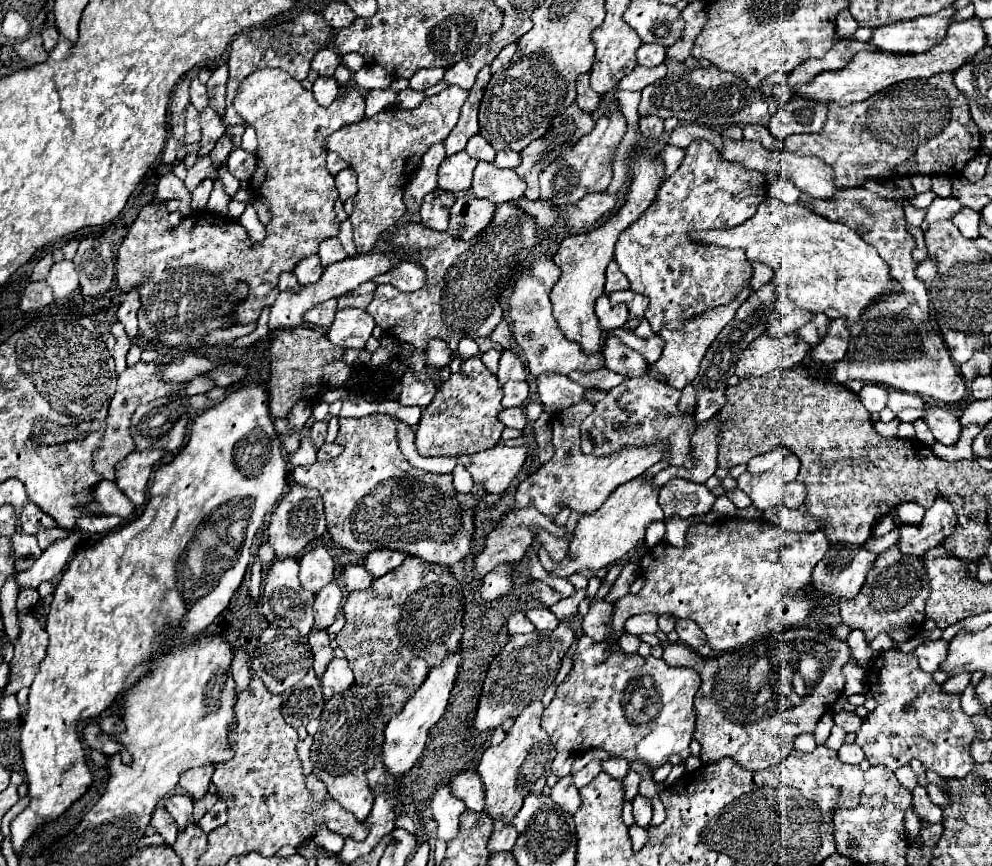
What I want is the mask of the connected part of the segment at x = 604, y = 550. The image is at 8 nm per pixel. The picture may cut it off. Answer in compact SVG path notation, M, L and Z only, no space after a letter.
M637 477L621 485L615 491L615 495L611 495L597 511L579 517L575 539L569 545L569 551L575 553L577 559L563 559L559 563L549 561L549 565L545 565L545 551L539 551L545 571L549 571L555 577L569 577L583 567L597 571L625 559L643 541L647 525L659 519L659 489L661 487L655 487L649 477Z

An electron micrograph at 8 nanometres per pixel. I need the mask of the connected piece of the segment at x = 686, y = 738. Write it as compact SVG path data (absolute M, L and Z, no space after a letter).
M583 635L577 643L575 651L575 667L565 677L565 681L557 687L555 699L543 711L541 727L549 733L557 751L589 751L603 749L609 755L627 759L627 761L643 761L651 769L669 761L671 755L679 753L681 757L689 757L689 743L695 731L695 707L693 699L701 687L699 673L695 669L675 669L669 667L663 659L641 657L639 653L625 653L619 643L595 643L587 635Z

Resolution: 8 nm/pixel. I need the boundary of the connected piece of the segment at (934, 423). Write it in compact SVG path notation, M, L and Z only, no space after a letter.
M945 409L929 411L925 421L927 421L929 429L933 431L935 439L941 441L943 445L955 445L959 441L961 423L959 423L959 419L951 411L945 411Z

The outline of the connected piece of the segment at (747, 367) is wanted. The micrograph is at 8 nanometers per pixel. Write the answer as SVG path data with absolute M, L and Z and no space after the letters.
M787 333L787 335L779 335L779 337L769 337L769 335L761 335L757 337L741 355L739 363L737 363L737 377L759 377L765 373L771 373L775 369L791 369L797 367L805 357L807 351L811 351L811 345L803 339L797 337L797 333Z

